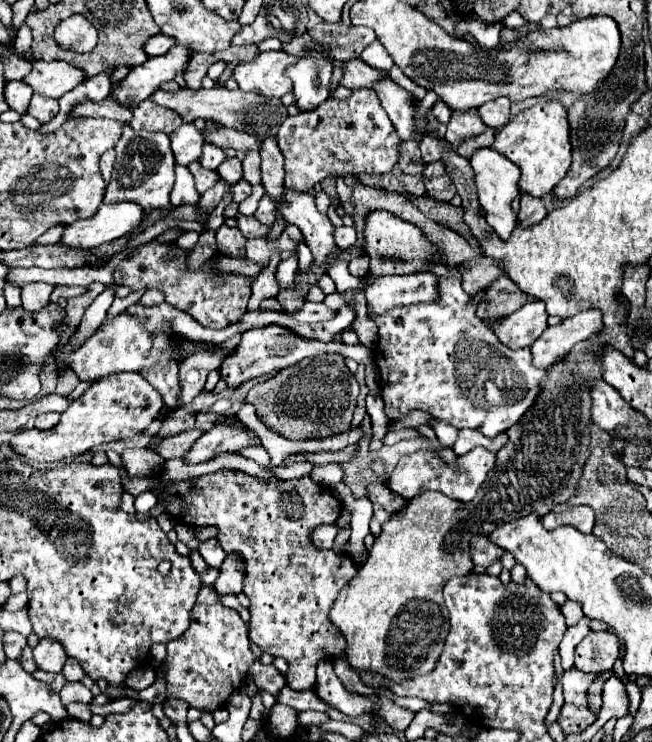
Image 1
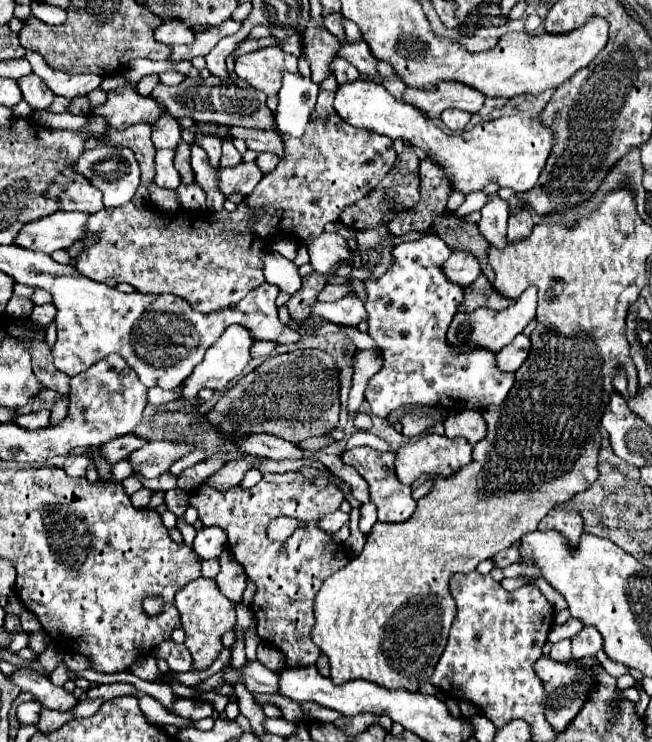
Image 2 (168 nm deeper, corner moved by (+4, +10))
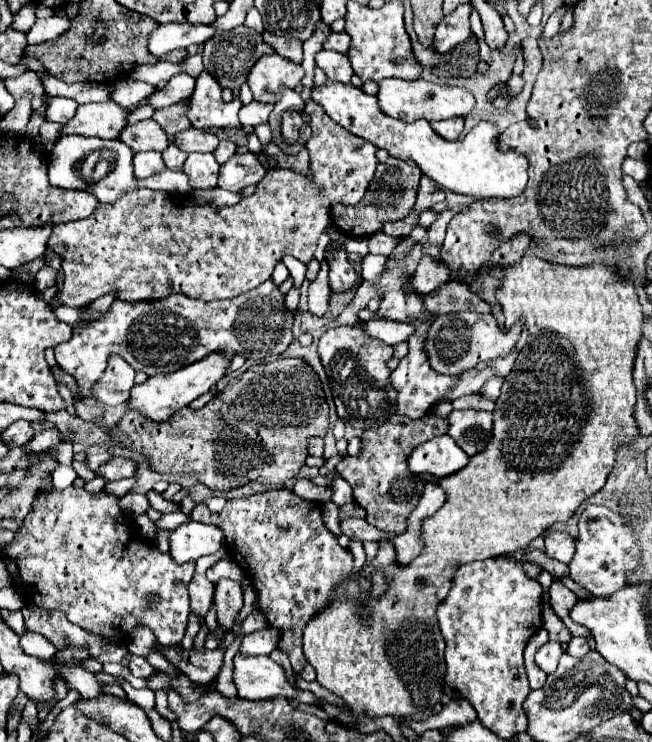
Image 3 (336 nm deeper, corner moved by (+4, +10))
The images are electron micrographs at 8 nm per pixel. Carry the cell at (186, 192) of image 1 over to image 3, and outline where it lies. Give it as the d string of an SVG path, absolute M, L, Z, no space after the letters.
M146 152L146 154L134 154L134 176L136 178L148 178L156 172L162 172L164 160L160 152Z

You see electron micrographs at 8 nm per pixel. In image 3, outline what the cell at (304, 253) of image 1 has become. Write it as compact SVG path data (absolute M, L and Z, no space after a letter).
M322 262L318 278L314 282L310 282L310 288L308 288L310 312L316 314L316 316L324 316L326 310L328 310L330 296L332 296L332 290L330 290L330 284L328 284L328 264Z

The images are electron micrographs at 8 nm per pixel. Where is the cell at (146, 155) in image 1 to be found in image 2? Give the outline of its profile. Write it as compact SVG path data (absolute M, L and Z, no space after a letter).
M96 148L84 150L84 154L76 162L76 170L84 174L104 196L106 208L124 206L132 200L136 188L140 186L140 164L136 162L132 148Z

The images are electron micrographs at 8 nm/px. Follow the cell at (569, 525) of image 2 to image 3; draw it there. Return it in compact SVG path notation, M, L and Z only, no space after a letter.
M550 532L546 536L546 554L552 558L552 560L558 560L558 562L564 562L568 564L574 556L574 538L564 534L564 532Z

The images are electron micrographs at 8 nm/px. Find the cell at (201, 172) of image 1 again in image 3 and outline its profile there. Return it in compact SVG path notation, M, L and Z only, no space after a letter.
M170 144L170 146L162 152L162 160L164 160L166 168L170 168L170 170L182 170L186 156L188 156L188 154L182 152L180 148L176 148L174 144Z

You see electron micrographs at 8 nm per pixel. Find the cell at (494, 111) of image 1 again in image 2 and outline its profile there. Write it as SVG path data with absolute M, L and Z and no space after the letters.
M440 82L434 92L408 88L404 100L412 106L426 110L430 118L438 118L446 108L460 108L476 114L484 106L486 96L460 82Z

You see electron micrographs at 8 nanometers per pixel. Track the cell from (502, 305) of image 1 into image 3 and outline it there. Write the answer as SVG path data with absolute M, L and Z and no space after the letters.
M448 282L446 286L440 286L438 290L430 292L424 300L424 306L434 316L472 310L472 308L474 312L482 312L482 314L490 312L490 306L484 300L480 300L480 296L476 296L468 286L460 282Z

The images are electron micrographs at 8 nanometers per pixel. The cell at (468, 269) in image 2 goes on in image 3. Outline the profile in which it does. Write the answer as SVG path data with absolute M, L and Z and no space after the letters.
M422 256L420 264L414 270L414 290L418 290L418 294L430 294L432 290L436 290L438 286L448 282L448 266L438 264L432 256Z

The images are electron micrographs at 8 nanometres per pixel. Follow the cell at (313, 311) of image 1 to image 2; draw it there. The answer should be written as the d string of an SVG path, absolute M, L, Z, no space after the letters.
M350 292L336 302L314 302L312 314L344 326L356 326L360 320L366 320L366 310L356 292Z

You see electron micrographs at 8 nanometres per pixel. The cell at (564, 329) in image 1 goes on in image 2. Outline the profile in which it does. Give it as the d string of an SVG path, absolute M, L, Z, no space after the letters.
M518 334L512 344L502 348L496 356L496 364L504 372L516 372L518 366L528 358L530 352L530 338L526 334Z

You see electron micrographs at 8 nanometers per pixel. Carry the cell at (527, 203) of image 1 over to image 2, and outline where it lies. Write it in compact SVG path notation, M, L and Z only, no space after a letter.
M528 208L514 210L510 214L510 222L508 222L508 240L526 238L532 232L532 226L534 226L534 218Z

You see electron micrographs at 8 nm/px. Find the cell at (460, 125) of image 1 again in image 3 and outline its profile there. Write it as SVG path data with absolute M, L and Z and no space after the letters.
M458 116L458 118L448 118L448 120L438 120L438 122L432 120L430 126L438 136L442 136L446 140L458 140L464 130L464 118Z

